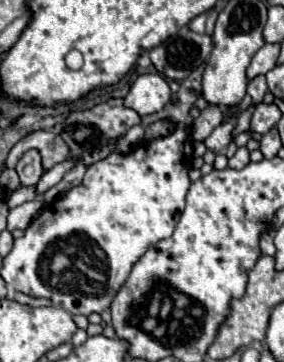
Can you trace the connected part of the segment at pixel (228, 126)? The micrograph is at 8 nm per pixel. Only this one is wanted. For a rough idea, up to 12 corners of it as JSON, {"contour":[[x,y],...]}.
{"contour":[[223,117],[223,123],[203,141],[213,153],[223,153],[233,141],[237,117]]}

